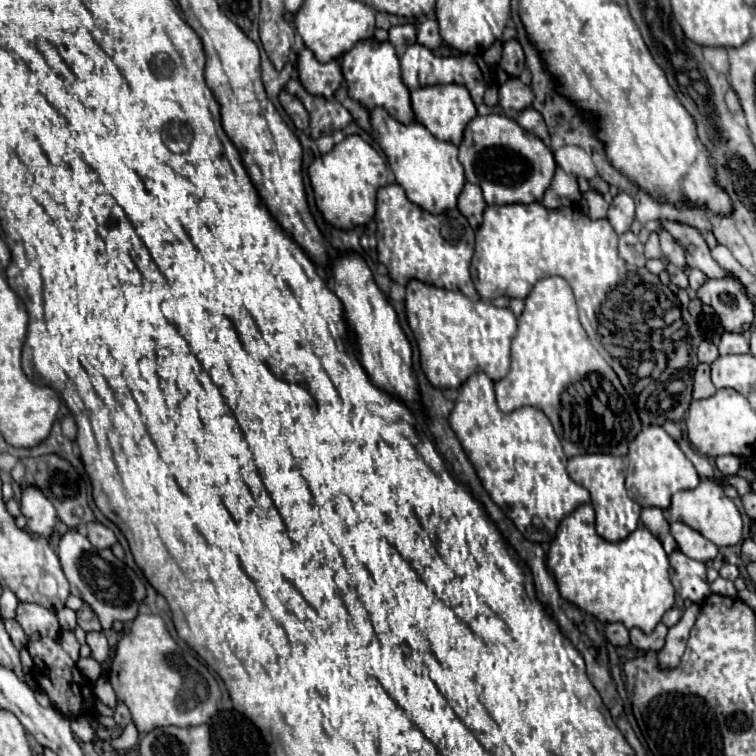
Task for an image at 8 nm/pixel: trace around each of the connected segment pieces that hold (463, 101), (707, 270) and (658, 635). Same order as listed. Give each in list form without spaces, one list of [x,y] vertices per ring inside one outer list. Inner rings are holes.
[[[440,84],[440,86],[424,86],[424,88],[412,90],[412,110],[416,114],[416,122],[424,124],[424,128],[428,128],[428,132],[432,132],[432,136],[436,136],[438,140],[452,142],[456,146],[462,140],[468,120],[472,120],[472,116],[476,116],[474,102],[470,98],[468,90],[460,84]]]
[[[664,220],[660,224],[676,238],[676,242],[680,242],[680,246],[686,252],[686,262],[688,262],[690,268],[702,270],[708,278],[726,276],[726,272],[710,256],[710,248],[708,248],[700,230],[696,230],[694,226],[680,224],[680,222],[670,222],[670,220]]]
[[[660,622],[652,634],[644,634],[640,628],[632,628],[630,642],[640,650],[662,650],[666,634],[668,634],[668,626],[664,622]]]

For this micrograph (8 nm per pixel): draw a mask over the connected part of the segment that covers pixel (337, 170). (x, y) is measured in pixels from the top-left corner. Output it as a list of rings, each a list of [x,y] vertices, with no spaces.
[[[348,136],[336,144],[328,154],[316,158],[308,176],[314,188],[316,206],[324,220],[340,230],[352,230],[368,224],[376,214],[376,190],[388,184],[388,166],[384,158],[360,136]]]

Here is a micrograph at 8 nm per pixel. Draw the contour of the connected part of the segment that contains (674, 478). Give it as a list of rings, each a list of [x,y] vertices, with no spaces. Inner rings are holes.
[[[646,426],[640,430],[636,440],[632,440],[628,452],[626,488],[632,500],[636,500],[640,506],[656,506],[664,510],[668,508],[672,494],[676,494],[678,490],[696,488],[698,482],[700,478],[692,462],[684,456],[676,440],[662,426]]]

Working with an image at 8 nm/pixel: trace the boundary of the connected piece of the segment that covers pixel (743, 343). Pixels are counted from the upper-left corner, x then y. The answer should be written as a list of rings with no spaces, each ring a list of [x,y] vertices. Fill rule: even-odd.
[[[724,332],[722,340],[718,344],[720,354],[746,354],[750,352],[750,344],[742,334],[732,334],[732,332]]]

